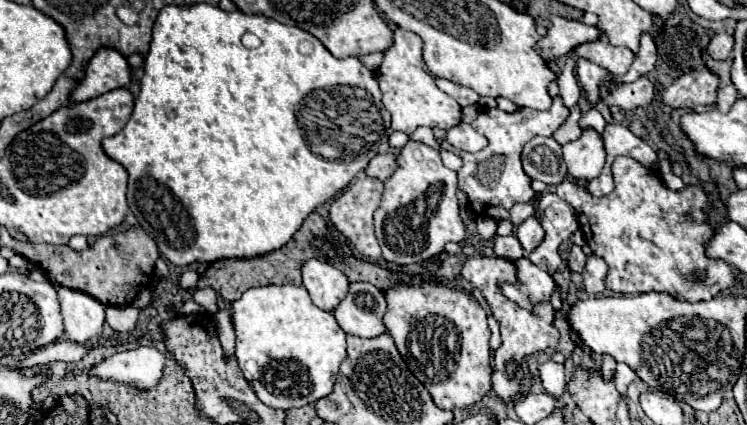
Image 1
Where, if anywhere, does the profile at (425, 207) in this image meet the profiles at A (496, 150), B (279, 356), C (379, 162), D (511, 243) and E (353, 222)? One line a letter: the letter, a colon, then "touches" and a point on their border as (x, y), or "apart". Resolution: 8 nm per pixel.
A: touches (457, 180)
B: apart
C: touches (395, 169)
D: apart
E: touches (373, 223)

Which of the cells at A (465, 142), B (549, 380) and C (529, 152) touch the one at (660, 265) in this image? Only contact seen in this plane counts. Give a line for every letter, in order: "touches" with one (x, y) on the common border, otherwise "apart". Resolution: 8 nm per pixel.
A: apart
B: apart
C: touches (560, 182)

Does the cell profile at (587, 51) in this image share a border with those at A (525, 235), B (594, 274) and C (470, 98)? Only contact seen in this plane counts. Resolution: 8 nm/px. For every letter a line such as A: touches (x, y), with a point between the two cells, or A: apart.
A: apart
B: apart
C: apart

